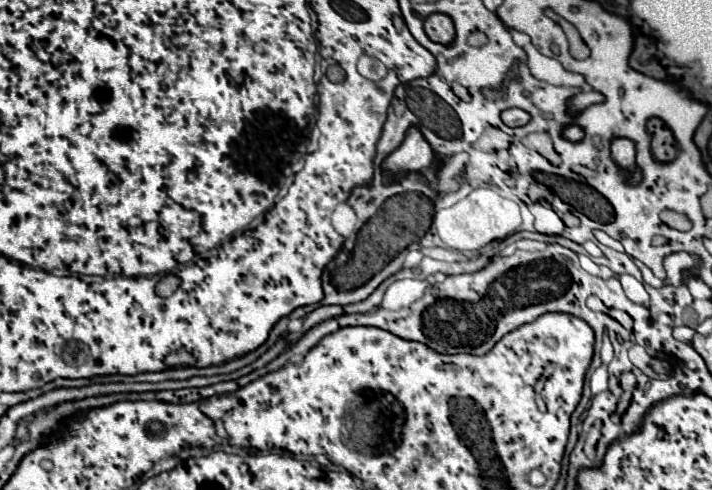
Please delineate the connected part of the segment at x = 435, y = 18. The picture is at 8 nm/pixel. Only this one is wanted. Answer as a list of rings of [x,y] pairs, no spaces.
[[[433,13],[425,19],[425,33],[437,43],[451,43],[455,39],[455,25],[449,15]]]

